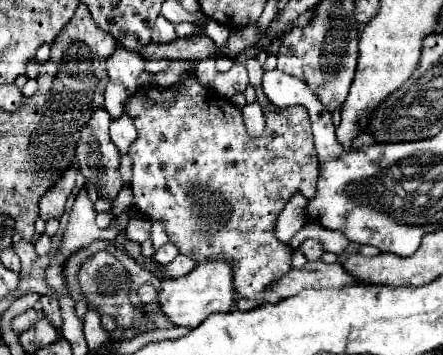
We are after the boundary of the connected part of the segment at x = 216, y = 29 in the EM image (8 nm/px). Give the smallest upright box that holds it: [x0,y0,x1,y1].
[205,19,230,50]

